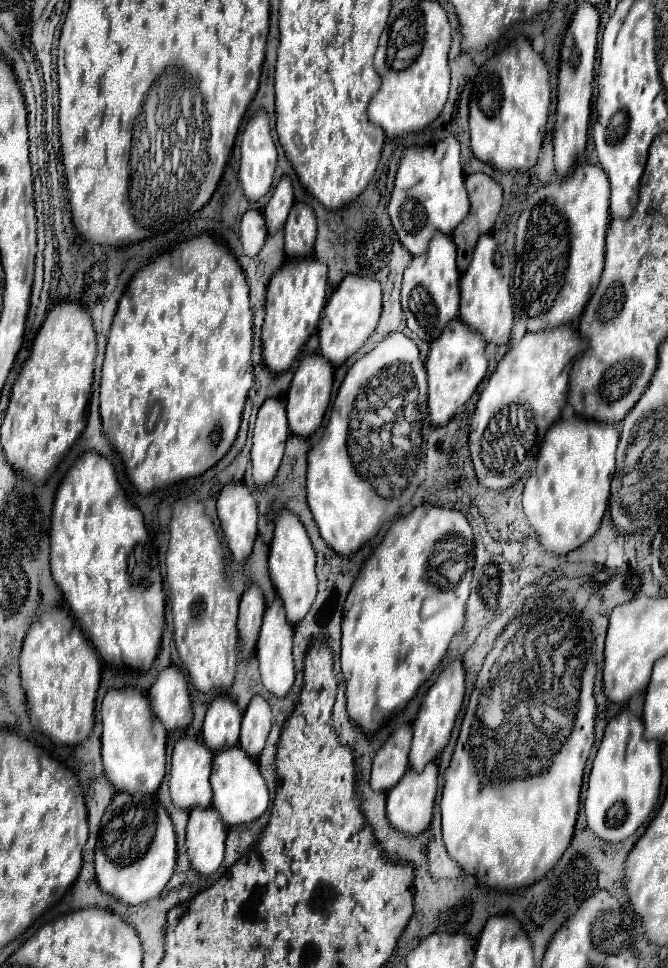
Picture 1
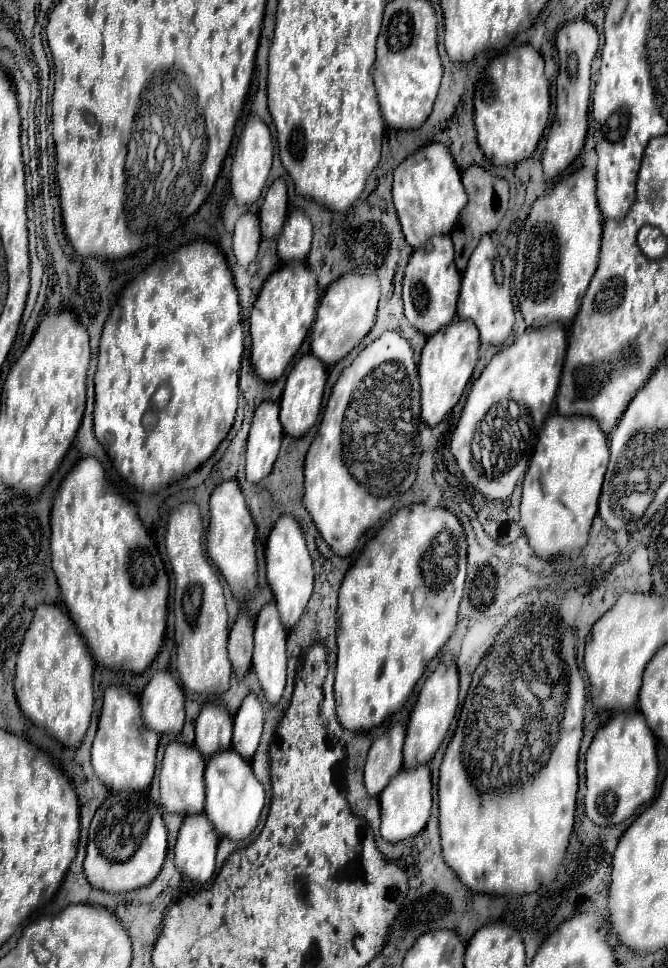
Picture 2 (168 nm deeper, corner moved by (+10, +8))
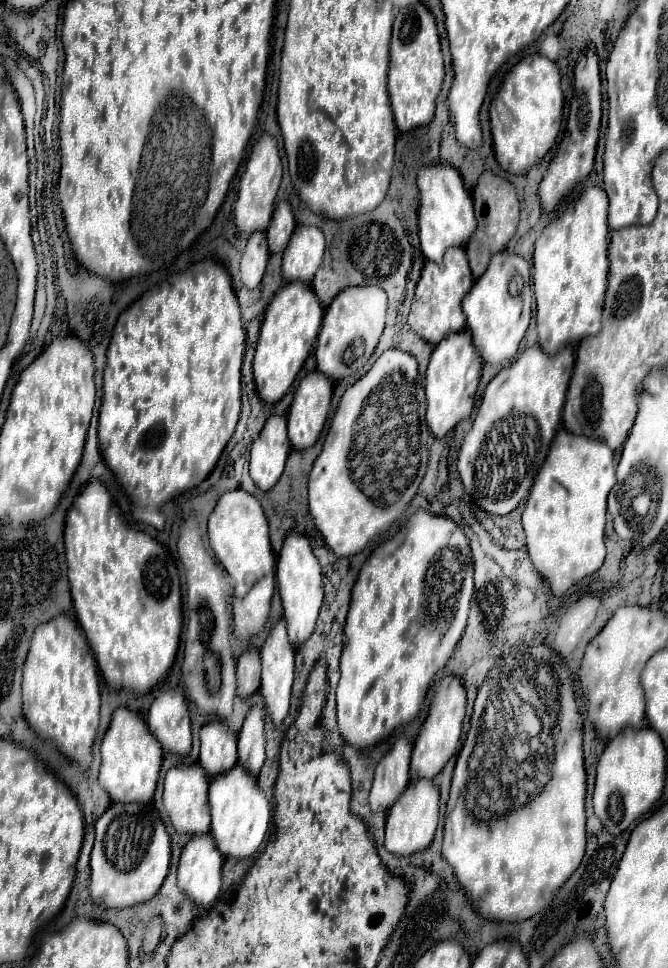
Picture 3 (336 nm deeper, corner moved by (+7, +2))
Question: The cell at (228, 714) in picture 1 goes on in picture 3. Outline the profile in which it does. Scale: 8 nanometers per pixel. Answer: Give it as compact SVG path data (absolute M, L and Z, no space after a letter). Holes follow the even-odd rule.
M218 720L204 724L200 730L200 766L206 774L224 774L236 760L236 734Z

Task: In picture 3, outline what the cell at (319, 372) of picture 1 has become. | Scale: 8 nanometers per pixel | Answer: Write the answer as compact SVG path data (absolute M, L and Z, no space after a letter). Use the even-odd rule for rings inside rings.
M320 372L306 374L288 410L288 438L296 450L310 448L326 422L332 400L332 380Z

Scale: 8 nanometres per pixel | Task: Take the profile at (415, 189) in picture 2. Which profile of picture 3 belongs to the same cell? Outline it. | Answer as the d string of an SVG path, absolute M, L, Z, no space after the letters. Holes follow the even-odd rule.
M448 162L424 166L416 178L420 202L418 202L418 238L422 254L432 262L442 262L442 256L452 246L464 246L476 230L476 218L472 208L472 196L464 188L460 172Z

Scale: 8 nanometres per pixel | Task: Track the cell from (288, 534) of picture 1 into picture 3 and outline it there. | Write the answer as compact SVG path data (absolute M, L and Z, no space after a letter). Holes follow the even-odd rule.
M290 532L284 538L282 550L278 554L278 564L276 564L276 582L278 582L278 592L284 606L284 620L288 624L288 638L294 646L300 646L310 638L318 618L318 610L322 606L322 598L324 598L320 564L312 554L310 542L304 536Z

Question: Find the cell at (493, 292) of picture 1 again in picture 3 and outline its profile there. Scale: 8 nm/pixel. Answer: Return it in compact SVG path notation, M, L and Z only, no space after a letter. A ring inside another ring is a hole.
M506 252L490 258L488 270L474 282L472 290L464 296L462 310L466 314L468 330L472 332L474 344L488 364L508 364L514 360L520 340L526 334L532 314L532 292L530 292L530 264L522 258L508 256ZM516 278L516 292L510 292L510 282Z

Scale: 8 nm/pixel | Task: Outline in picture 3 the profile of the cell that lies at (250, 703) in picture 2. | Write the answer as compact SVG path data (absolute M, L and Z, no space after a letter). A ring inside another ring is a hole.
M252 706L238 734L238 764L256 776L264 764L264 706Z

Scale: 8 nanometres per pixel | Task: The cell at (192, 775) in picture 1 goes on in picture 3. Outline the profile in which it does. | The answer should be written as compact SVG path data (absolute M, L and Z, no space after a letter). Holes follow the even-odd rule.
M178 764L172 766L164 778L164 806L174 824L182 834L204 834L210 830L210 806L208 806L210 780L200 770L200 764Z

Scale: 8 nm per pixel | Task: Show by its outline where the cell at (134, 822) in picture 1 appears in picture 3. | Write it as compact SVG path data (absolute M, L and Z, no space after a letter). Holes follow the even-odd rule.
M112 804L96 822L96 840L90 854L90 896L108 908L126 908L150 900L162 886L170 866L170 836L152 804Z

